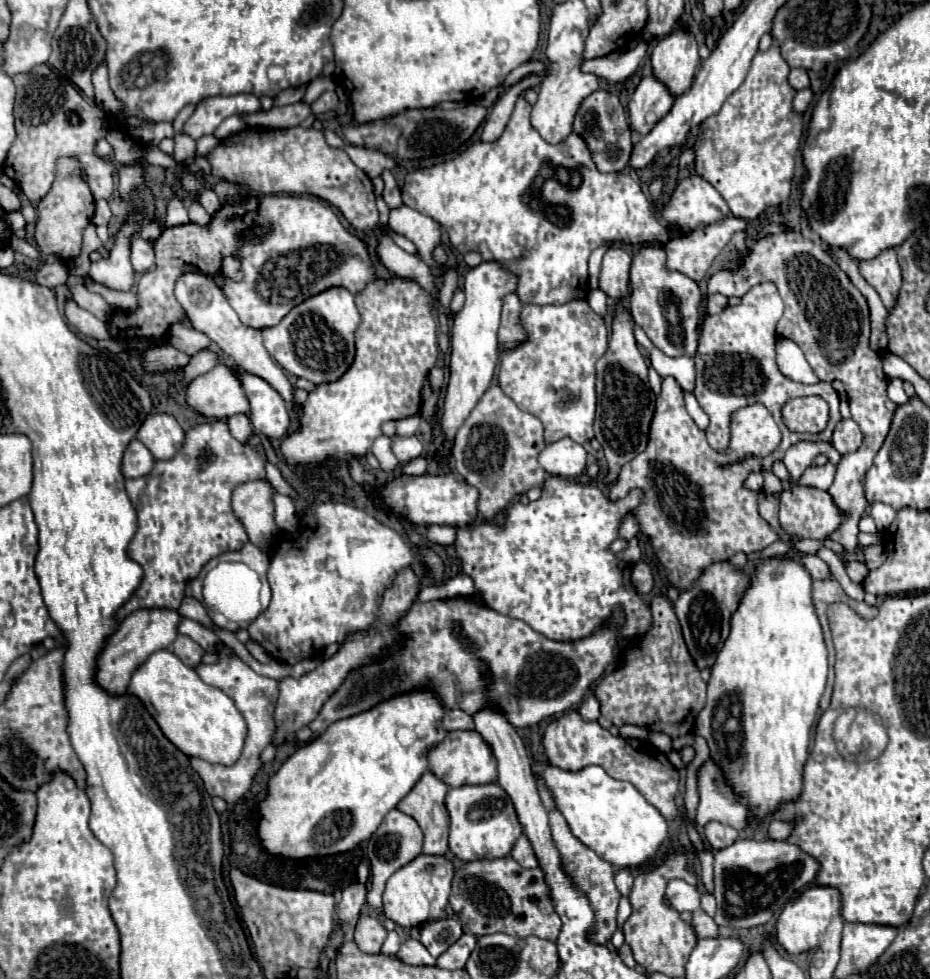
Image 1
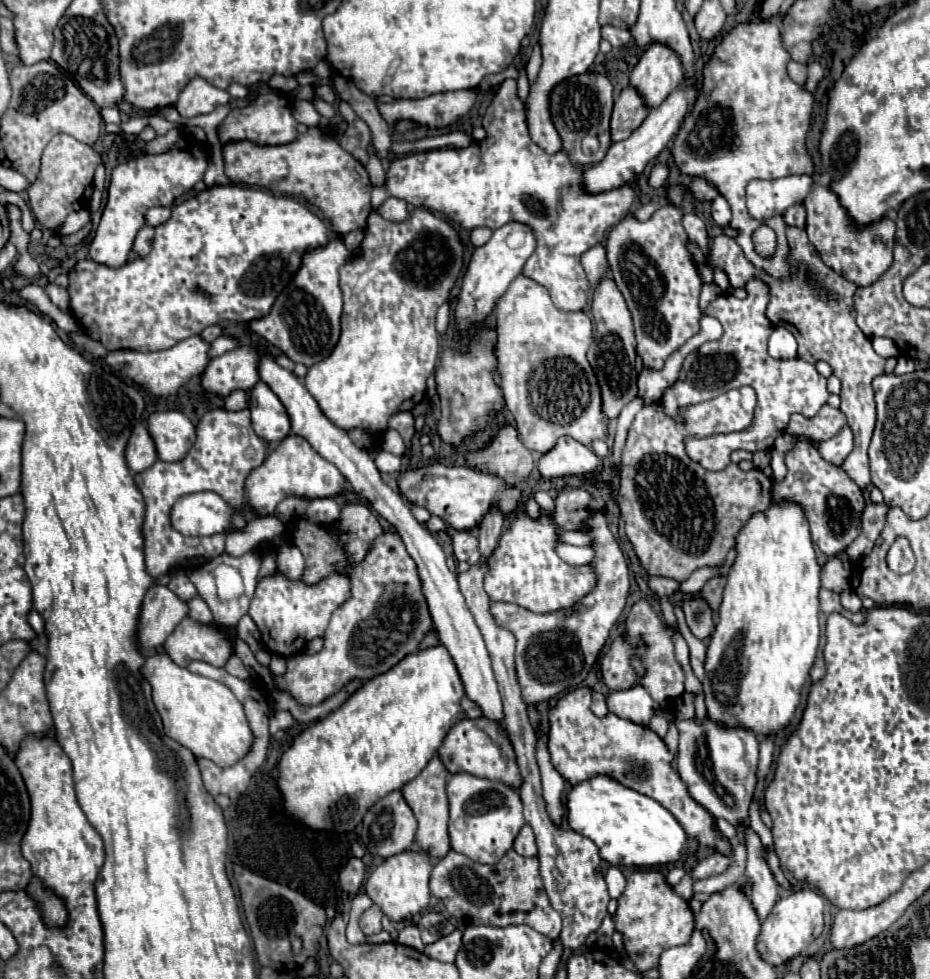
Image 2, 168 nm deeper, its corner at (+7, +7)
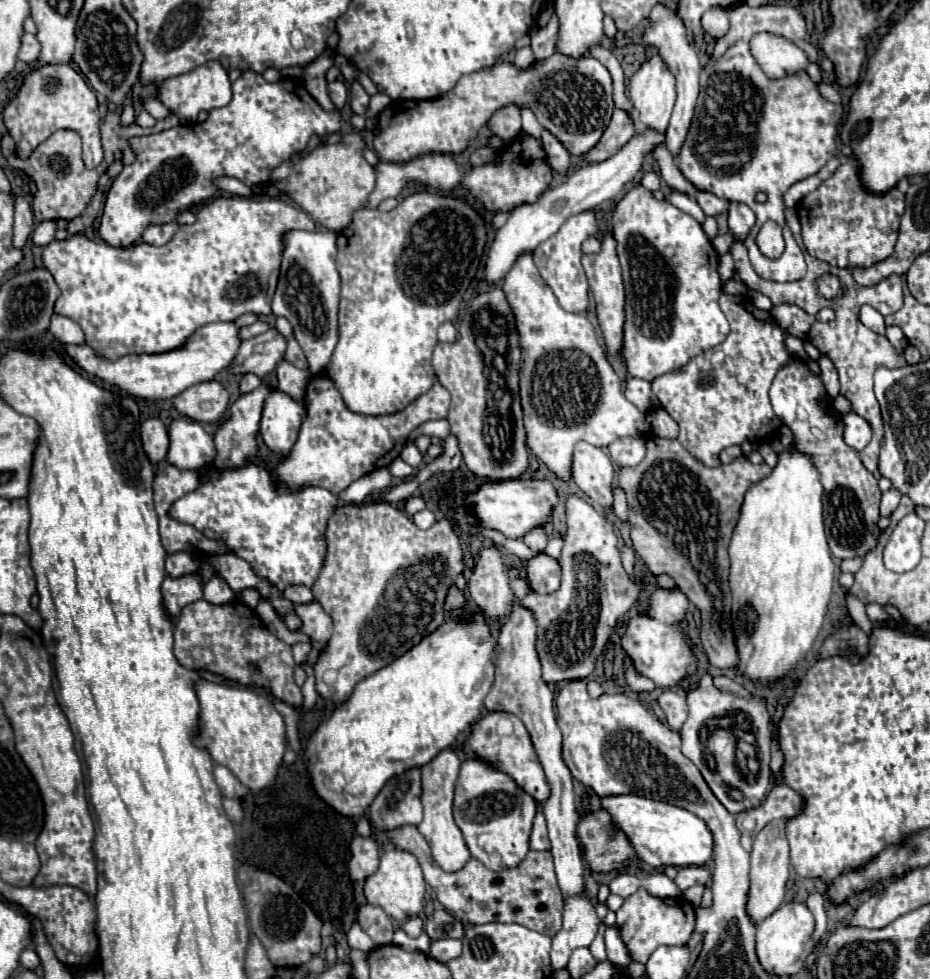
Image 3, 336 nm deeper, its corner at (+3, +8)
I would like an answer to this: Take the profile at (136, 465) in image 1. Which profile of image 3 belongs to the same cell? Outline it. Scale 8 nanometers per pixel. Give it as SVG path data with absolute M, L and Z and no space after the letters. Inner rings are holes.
M157 418L145 420L141 424L141 442L143 442L143 450L147 458L151 460L151 464L153 466L159 464L167 456L167 448L169 448L167 426Z

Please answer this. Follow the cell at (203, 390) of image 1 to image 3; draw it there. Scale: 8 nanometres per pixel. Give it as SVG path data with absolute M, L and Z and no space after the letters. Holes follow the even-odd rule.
M267 330L265 334L259 334L251 340L245 340L229 364L229 370L233 376L237 374L255 374L259 378L267 376L275 370L277 362L283 358L287 348L287 342L277 330Z

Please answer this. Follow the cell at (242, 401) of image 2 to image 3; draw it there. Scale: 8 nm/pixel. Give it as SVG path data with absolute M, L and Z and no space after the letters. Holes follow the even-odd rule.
M245 374L239 384L239 390L241 390L241 394L249 394L255 388L259 388L259 384L261 384L261 378L257 378L255 374Z

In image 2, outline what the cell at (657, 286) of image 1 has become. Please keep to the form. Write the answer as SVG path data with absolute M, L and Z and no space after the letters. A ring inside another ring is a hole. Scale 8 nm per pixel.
M673 205L657 209L647 221L637 221L635 215L629 213L625 215L625 219L621 219L621 223L617 223L609 231L609 237L605 243L613 281L623 293L633 317L637 355L641 357L643 365L649 369L663 369L665 359L671 353L675 353L687 339L699 333L699 319L703 315L699 309L699 293L701 293L703 281L693 257L687 251L687 233L681 225L681 219L683 219L683 211Z

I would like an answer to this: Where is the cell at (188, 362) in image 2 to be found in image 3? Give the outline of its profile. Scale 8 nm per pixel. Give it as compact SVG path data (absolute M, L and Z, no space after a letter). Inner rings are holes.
M217 322L197 328L195 334L181 348L163 354L129 354L117 360L109 360L93 352L93 348L89 346L65 346L65 350L87 374L119 386L135 398L169 400L193 384L213 380L213 376L227 368L229 362L235 358L239 344L239 328L233 322Z

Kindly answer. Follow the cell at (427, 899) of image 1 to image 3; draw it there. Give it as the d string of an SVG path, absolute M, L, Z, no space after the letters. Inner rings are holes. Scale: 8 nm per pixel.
M389 850L381 856L379 870L365 880L365 898L369 904L381 906L393 920L405 922L413 916L419 916L425 904L425 880L419 860L405 850Z

